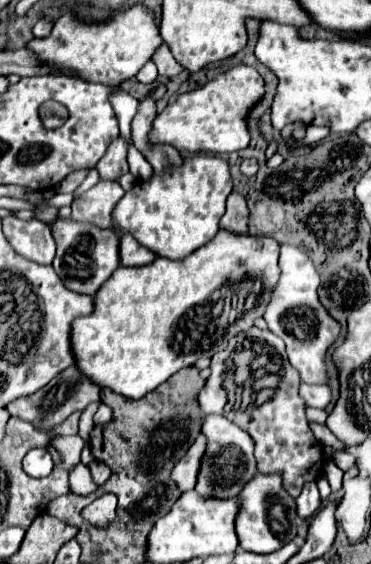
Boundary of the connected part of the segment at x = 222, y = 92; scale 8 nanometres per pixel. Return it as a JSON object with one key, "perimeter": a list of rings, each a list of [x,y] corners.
{"perimeter":[[[234,64],[230,70],[220,72],[214,80],[202,88],[180,94],[176,102],[168,104],[166,110],[156,116],[150,132],[152,144],[174,144],[180,152],[210,152],[230,154],[250,144],[248,114],[264,98],[264,80],[256,68],[246,64]]]}

